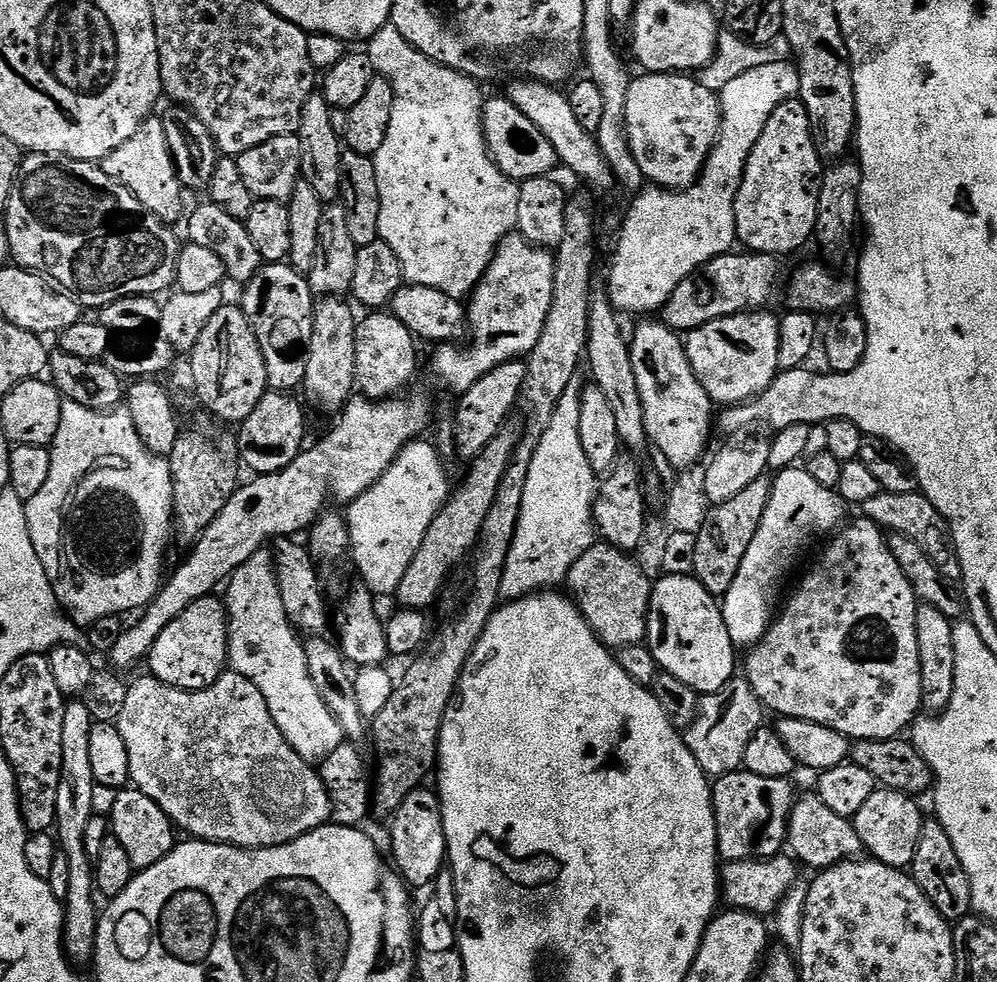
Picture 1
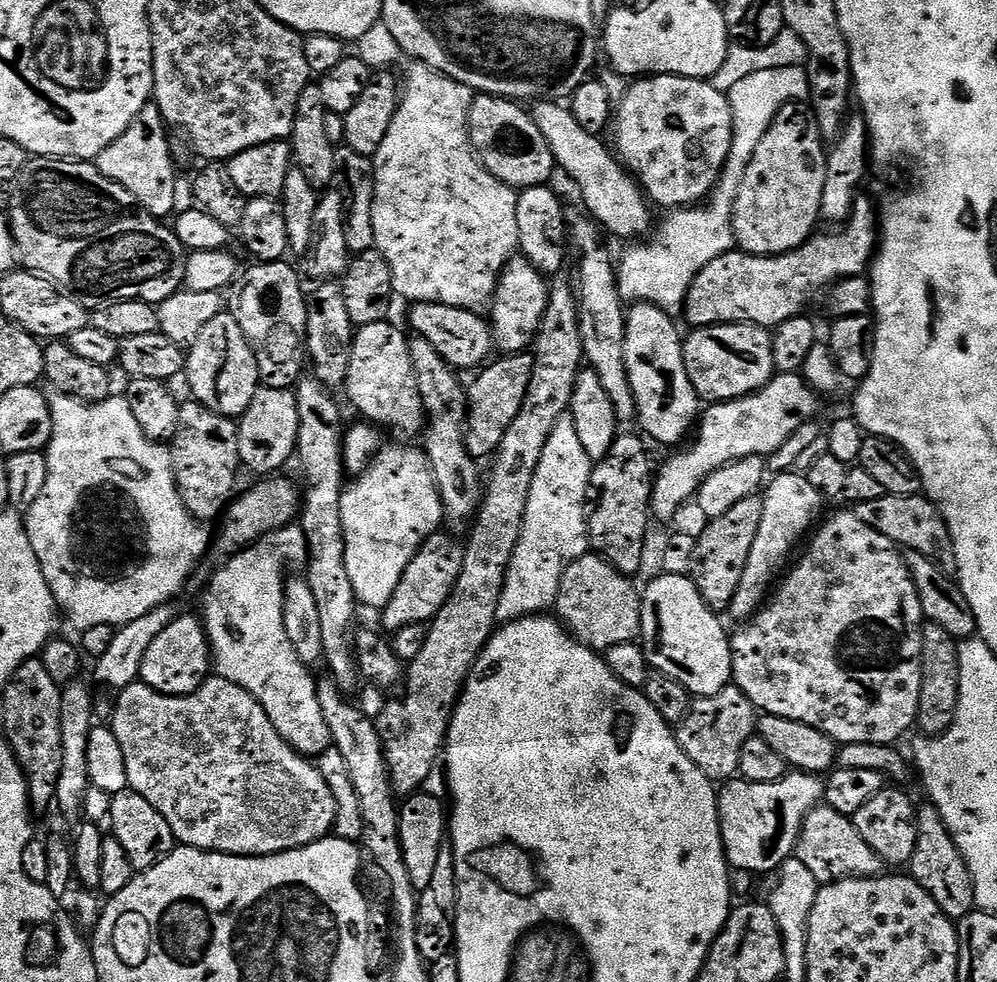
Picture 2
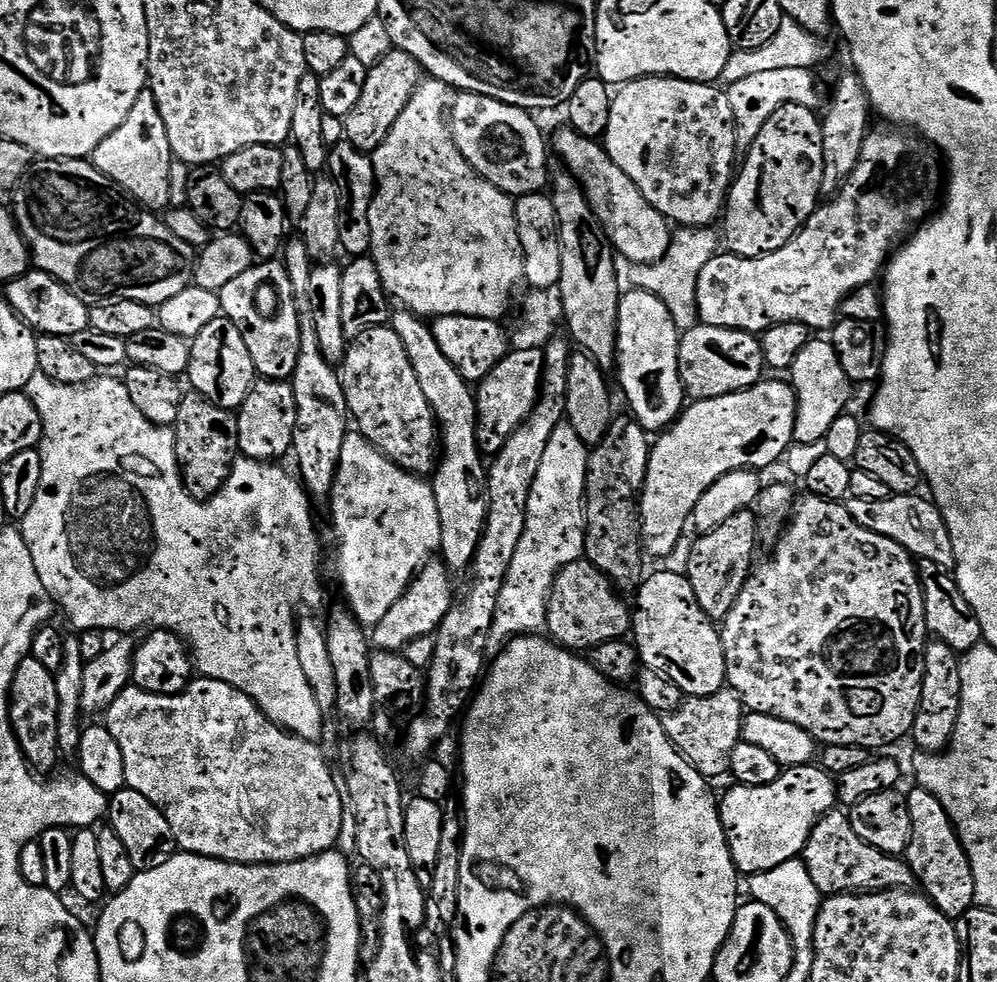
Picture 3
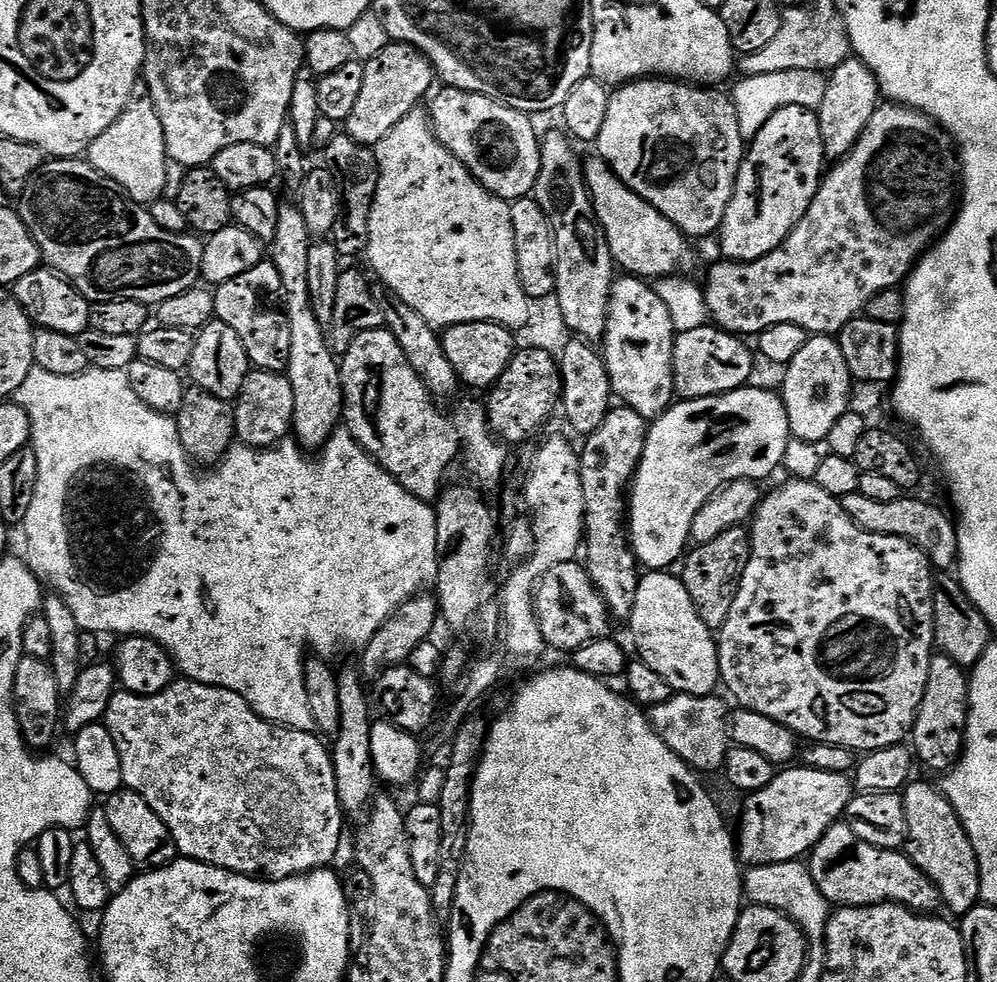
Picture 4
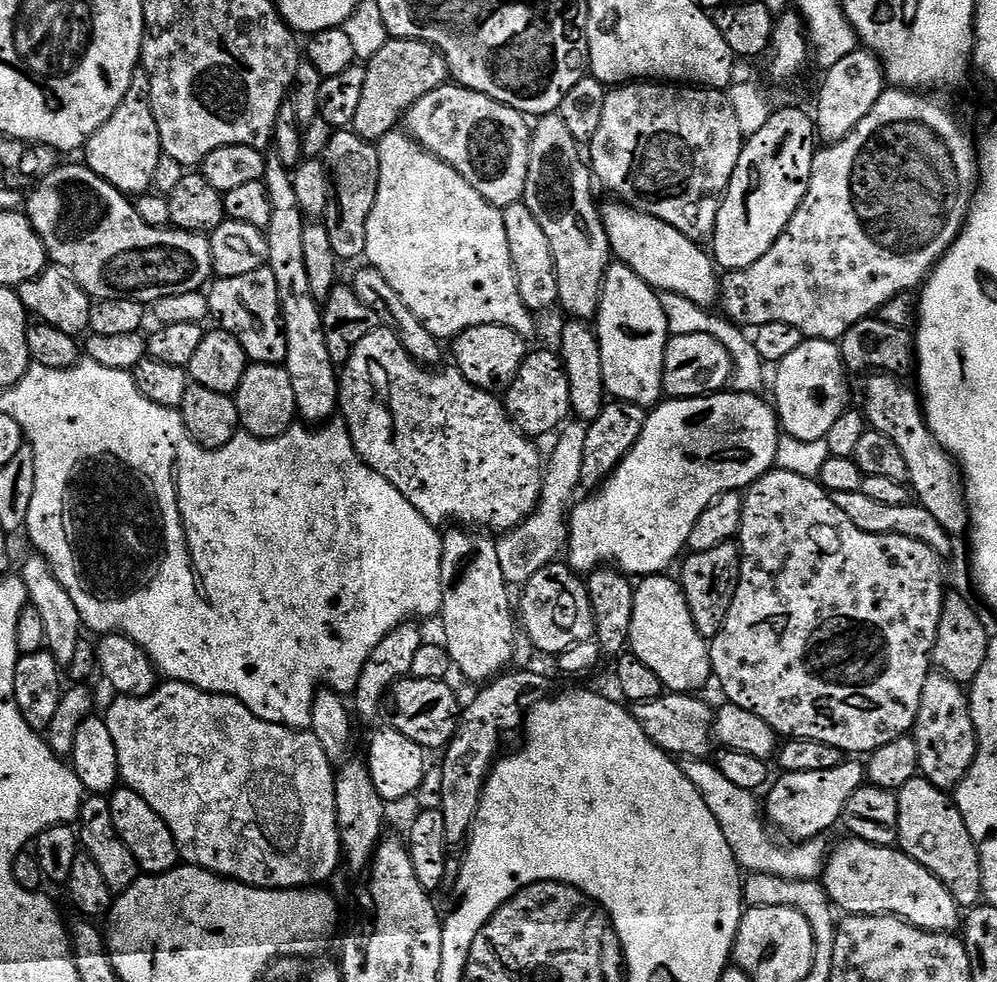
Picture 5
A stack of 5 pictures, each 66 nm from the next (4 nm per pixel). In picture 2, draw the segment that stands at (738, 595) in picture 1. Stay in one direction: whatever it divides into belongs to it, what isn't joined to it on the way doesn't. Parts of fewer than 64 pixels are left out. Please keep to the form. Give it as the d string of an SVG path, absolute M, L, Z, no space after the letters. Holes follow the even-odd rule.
M791 470L773 475L763 489L762 499L764 502L762 526L758 526L758 538L754 538L754 547L750 550L750 558L746 560L746 574L742 574L742 582L738 582L738 594L734 594L732 599L730 616L740 620L736 622L747 621L756 615L769 595L768 584L776 575L779 577L785 571L789 563L788 555L795 550L796 543L800 539L803 541L821 519L822 497L818 490L814 490L814 486L810 486L807 475L799 471Z

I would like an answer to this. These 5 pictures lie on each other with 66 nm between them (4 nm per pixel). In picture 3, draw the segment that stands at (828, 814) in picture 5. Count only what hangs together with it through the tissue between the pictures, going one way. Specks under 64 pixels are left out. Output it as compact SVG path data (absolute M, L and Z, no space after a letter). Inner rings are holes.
M815 763L803 764L797 768L783 769L770 786L746 786L733 783L732 789L718 800L722 830L726 834L726 842L730 854L734 858L737 873L745 877L753 876L766 870L774 870L774 866L782 866L782 862L797 859L803 853L806 842L818 821L833 811L838 804L838 784L831 772L825 772Z

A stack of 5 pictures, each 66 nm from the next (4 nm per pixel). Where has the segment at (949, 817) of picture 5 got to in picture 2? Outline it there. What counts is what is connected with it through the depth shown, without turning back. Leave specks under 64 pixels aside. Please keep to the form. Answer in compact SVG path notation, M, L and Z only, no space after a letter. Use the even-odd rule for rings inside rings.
M931 806L921 807L916 813L918 826L918 842L914 846L910 875L913 880L938 902L938 910L946 914L954 922L966 918L976 908L974 898L974 882L970 878L970 870L937 808Z

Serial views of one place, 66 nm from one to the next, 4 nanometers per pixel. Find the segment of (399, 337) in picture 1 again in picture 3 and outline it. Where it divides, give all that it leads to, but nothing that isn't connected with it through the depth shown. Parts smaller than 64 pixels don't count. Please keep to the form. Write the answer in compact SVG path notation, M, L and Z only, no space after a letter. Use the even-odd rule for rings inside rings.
M391 326L366 330L349 343L342 365L342 383L351 419L368 443L408 472L433 471L438 460L436 415L430 402L426 402L426 394L422 394L422 386L418 386L402 338L394 334Z

